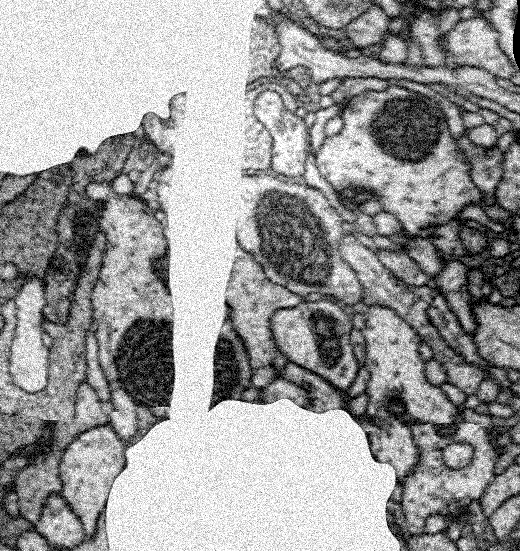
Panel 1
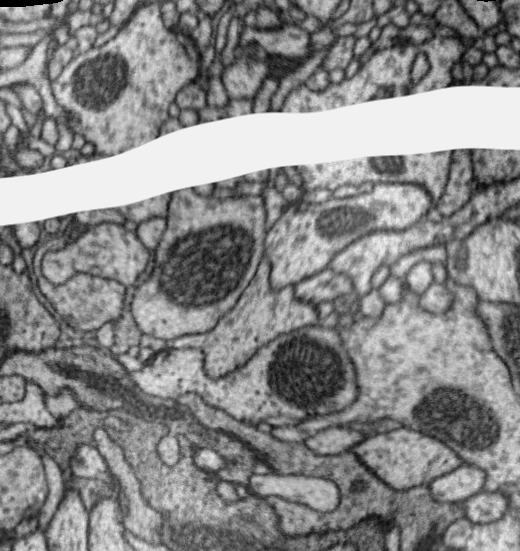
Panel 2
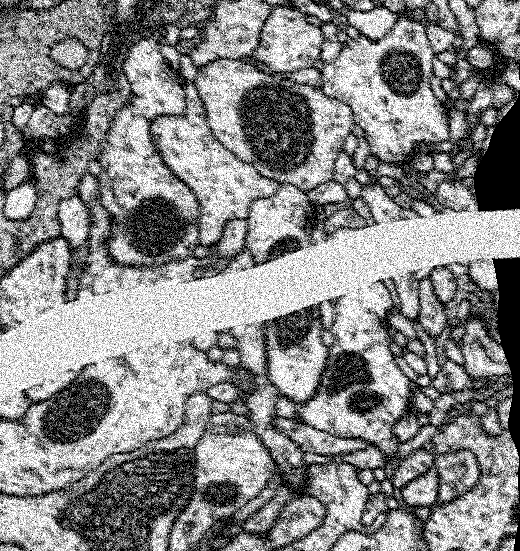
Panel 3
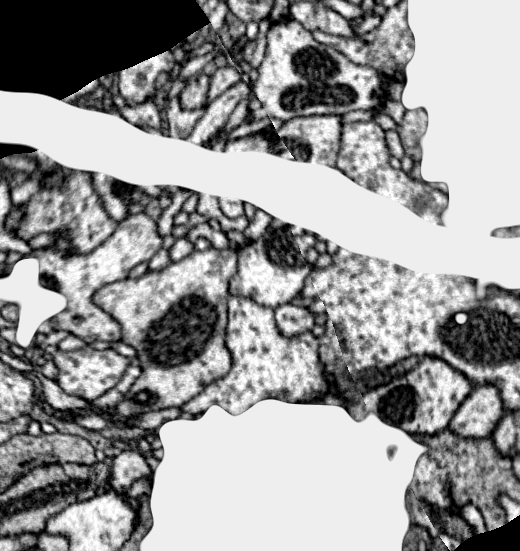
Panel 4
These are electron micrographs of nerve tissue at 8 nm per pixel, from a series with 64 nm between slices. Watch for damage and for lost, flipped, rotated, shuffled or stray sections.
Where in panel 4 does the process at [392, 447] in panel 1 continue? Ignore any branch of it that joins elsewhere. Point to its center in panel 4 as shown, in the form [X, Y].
[303, 146]

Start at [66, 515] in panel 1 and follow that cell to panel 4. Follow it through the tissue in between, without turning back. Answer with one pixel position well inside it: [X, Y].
[481, 411]

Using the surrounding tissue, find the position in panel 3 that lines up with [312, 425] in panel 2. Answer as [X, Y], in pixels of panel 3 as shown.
[96, 221]

